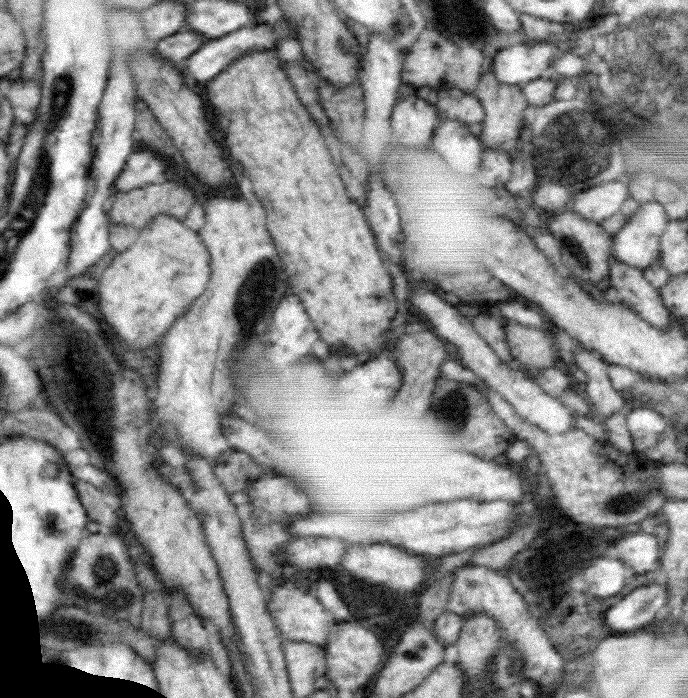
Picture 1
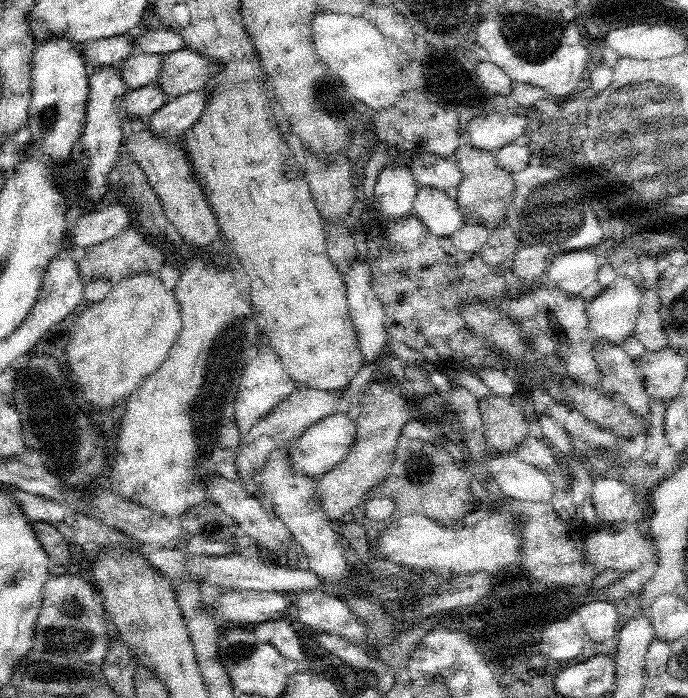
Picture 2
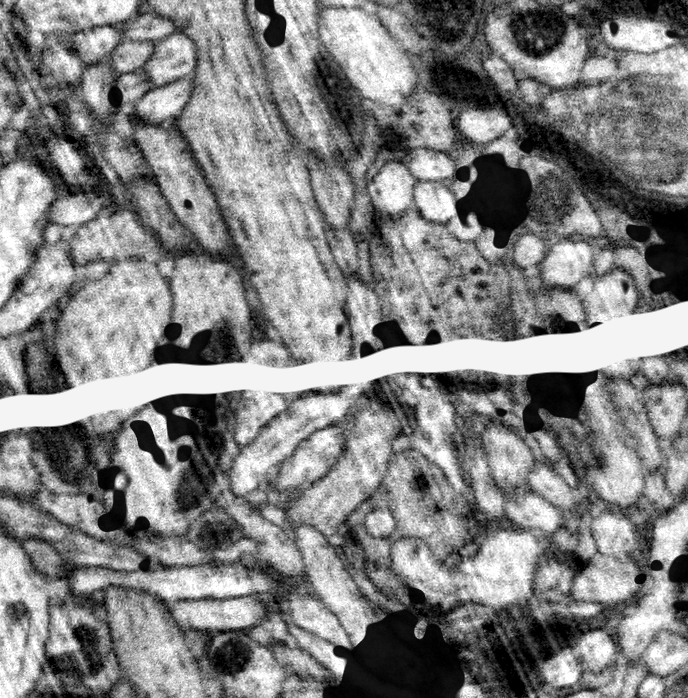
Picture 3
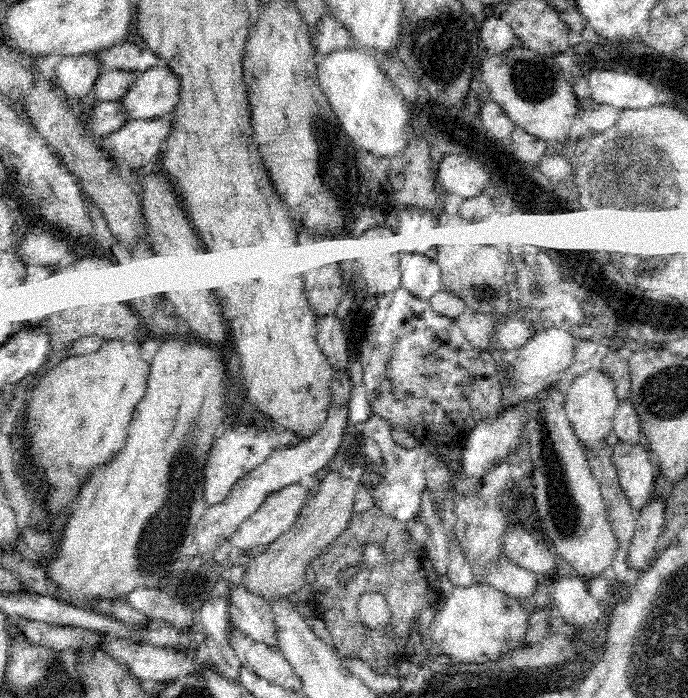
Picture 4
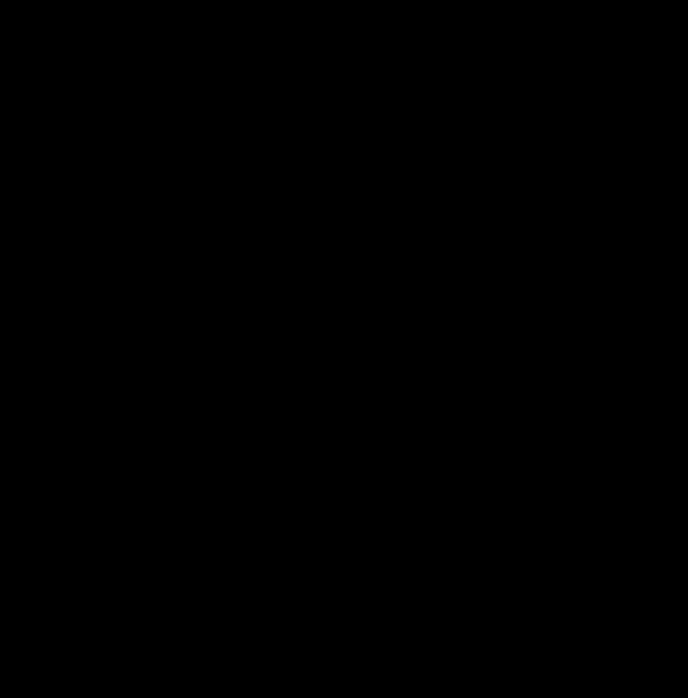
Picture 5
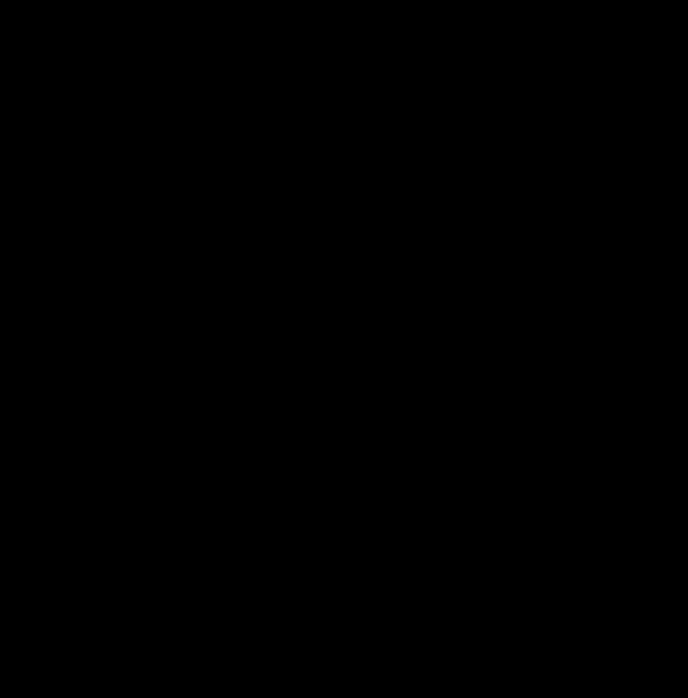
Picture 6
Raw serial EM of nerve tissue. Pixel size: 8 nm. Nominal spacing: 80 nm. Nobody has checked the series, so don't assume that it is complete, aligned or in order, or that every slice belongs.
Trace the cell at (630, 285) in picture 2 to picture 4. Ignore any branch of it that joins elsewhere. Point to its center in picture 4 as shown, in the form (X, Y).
(590, 404)

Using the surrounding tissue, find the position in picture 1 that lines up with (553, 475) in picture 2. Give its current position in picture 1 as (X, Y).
(585, 413)

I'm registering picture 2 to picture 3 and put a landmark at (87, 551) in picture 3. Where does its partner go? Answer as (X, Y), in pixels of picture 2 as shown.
(85, 533)

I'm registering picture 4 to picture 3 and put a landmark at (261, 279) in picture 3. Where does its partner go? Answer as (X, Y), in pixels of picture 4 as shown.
(245, 352)

